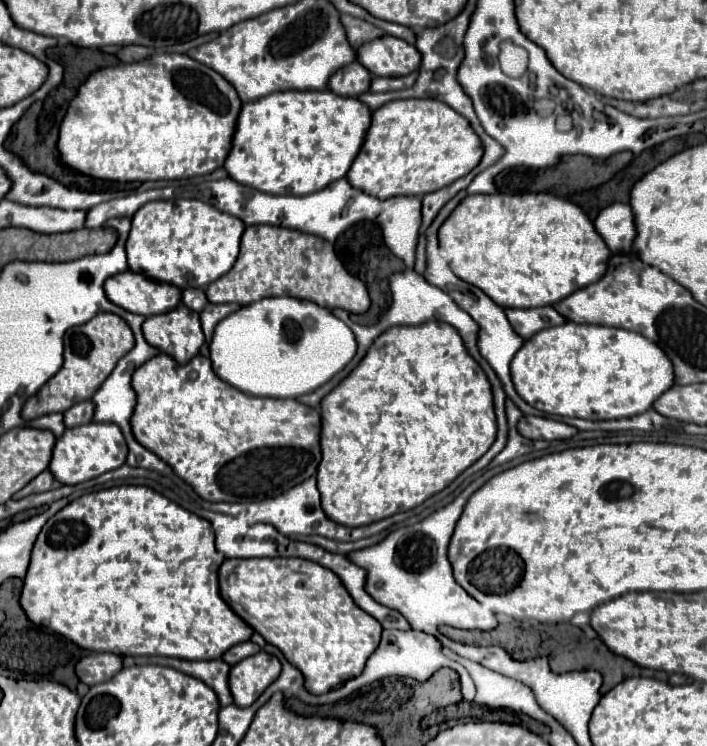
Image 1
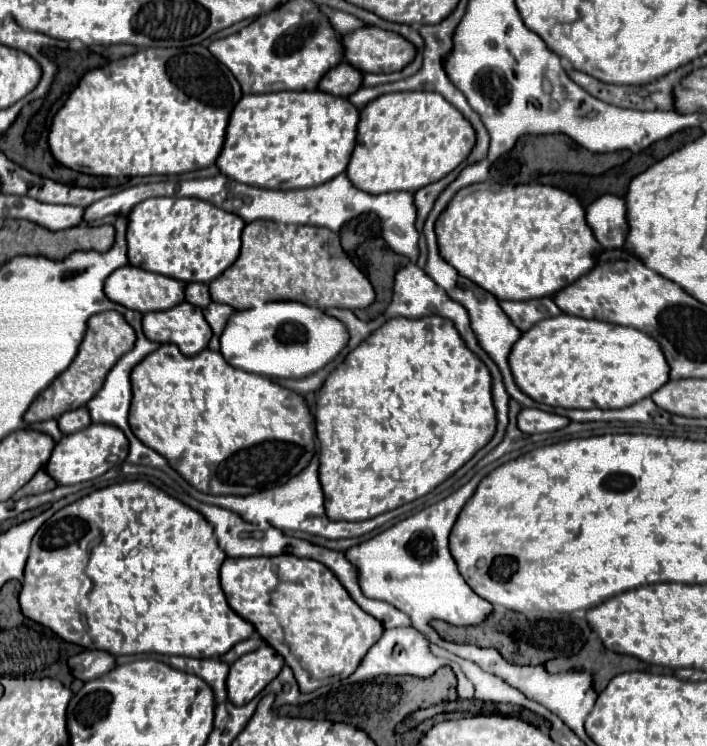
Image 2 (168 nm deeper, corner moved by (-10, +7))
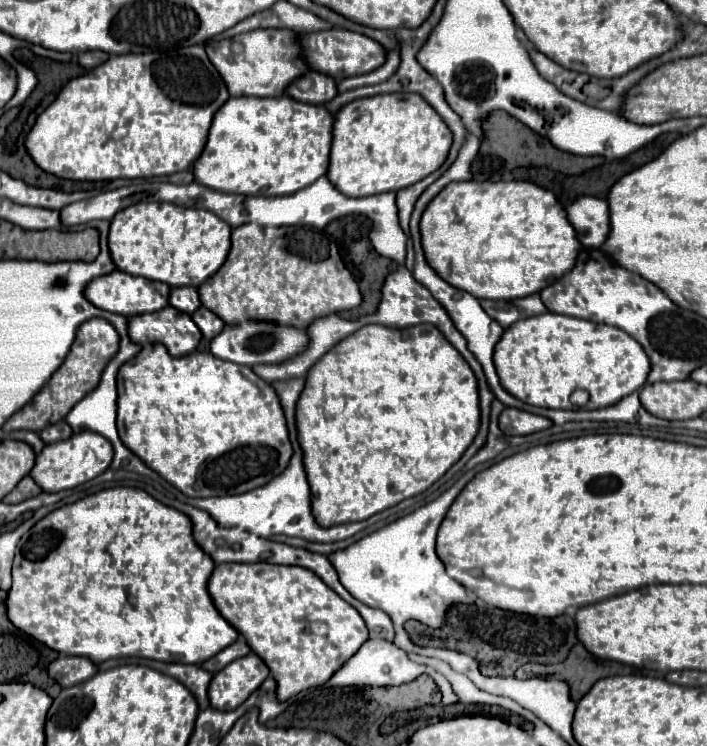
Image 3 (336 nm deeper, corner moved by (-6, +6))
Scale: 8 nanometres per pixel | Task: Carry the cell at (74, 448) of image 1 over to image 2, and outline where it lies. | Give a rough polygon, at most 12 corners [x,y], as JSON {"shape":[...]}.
{"shape":[[88,425],[56,443],[44,471],[76,485],[122,465],[128,441]]}

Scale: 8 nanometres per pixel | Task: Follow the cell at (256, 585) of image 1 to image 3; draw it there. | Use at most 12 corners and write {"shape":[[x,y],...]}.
{"shape":[[218,564],[218,612],[278,698],[328,682],[366,622],[312,570]]}

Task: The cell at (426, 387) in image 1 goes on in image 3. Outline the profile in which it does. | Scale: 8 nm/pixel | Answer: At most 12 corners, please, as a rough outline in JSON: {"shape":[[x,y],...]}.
{"shape":[[368,324],[308,372],[320,526],[428,490],[480,428],[432,324]]}

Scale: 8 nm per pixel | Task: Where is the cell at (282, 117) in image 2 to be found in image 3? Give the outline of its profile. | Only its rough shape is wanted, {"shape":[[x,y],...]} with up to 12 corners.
{"shape":[[230,98],[196,182],[284,196],[328,172],[334,114]]}

